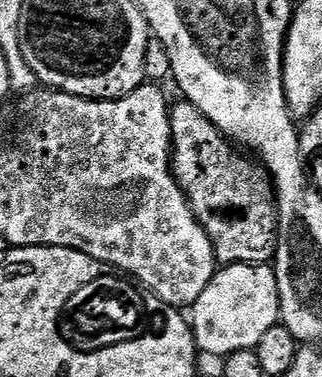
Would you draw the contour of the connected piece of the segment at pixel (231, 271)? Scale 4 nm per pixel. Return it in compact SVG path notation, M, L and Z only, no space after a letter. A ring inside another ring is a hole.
M253 264L219 267L212 282L204 286L204 294L196 298L188 316L198 352L207 352L217 358L225 358L240 350L257 349L260 338L264 338L279 320L278 283L273 267Z

